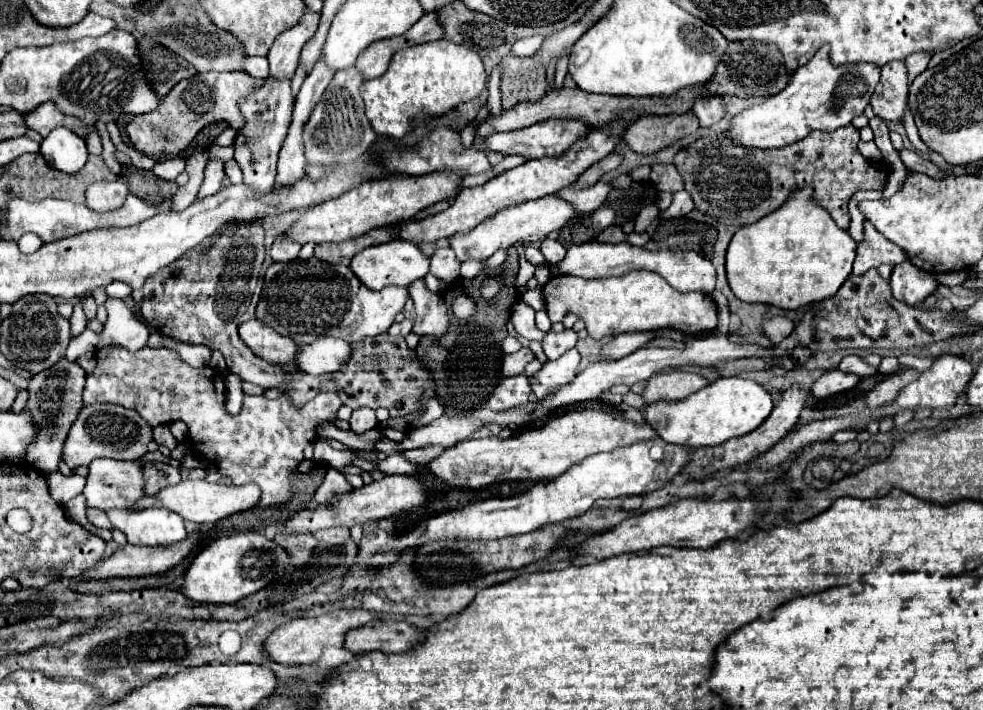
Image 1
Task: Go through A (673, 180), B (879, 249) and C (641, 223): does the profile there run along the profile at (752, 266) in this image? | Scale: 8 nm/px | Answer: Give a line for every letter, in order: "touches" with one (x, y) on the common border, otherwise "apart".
A: apart
B: touches (854, 259)
C: apart

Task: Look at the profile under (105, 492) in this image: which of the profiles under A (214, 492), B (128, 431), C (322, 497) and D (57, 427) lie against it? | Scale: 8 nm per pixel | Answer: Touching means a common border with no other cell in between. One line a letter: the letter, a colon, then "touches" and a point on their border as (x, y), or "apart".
A: touches (137, 501)
B: touches (112, 459)
C: apart
D: apart

